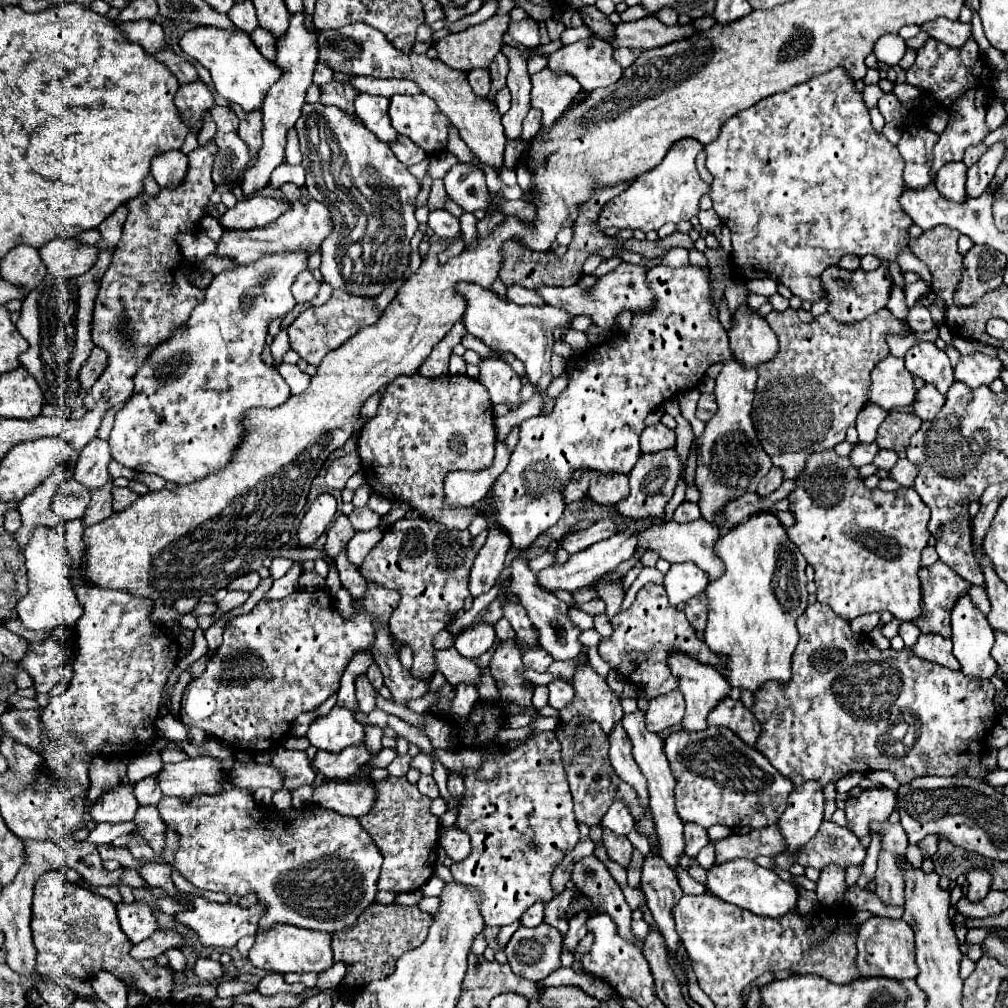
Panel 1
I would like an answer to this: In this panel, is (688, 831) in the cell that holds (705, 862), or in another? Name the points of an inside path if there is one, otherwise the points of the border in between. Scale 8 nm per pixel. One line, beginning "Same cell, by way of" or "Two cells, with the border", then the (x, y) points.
Two cells, with the border (695, 860), (697, 854), (707, 844), (710, 843)

